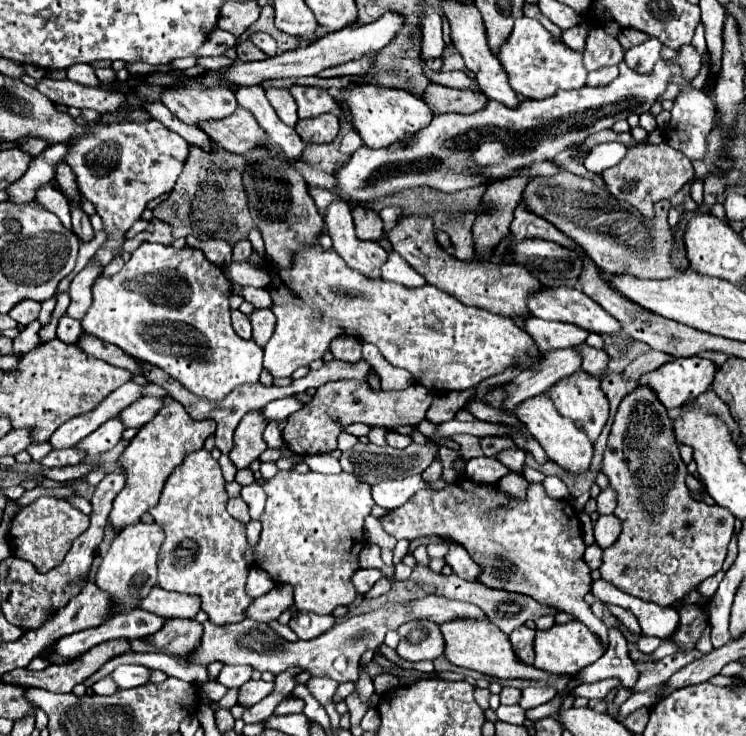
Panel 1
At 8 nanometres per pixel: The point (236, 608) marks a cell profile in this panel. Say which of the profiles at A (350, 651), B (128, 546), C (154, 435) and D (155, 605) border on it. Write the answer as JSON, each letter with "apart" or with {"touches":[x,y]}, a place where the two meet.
{"A":{"touches":[226,623]},"B":{"touches":[159,549]},"C":{"touches":[171,473]},"D":{"touches":[182,593]}}

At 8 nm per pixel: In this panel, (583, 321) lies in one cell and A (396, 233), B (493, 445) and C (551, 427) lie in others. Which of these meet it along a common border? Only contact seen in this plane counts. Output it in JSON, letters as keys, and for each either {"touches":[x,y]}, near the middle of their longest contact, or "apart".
{"A":{"touches":[527,300]},"B":"apart","C":"apart"}

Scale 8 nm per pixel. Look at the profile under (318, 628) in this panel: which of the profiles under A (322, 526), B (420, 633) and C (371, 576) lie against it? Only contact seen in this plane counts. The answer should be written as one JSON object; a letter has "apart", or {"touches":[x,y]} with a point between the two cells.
{"A":{"touches":[317,613]},"B":"apart","C":"apart"}

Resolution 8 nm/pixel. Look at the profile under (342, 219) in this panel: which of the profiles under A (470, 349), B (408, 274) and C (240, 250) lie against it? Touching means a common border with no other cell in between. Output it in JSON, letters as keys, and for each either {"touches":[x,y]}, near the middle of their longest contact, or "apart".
{"A":{"touches":[351,267]},"B":{"touches":[381,265]},"C":"apart"}

